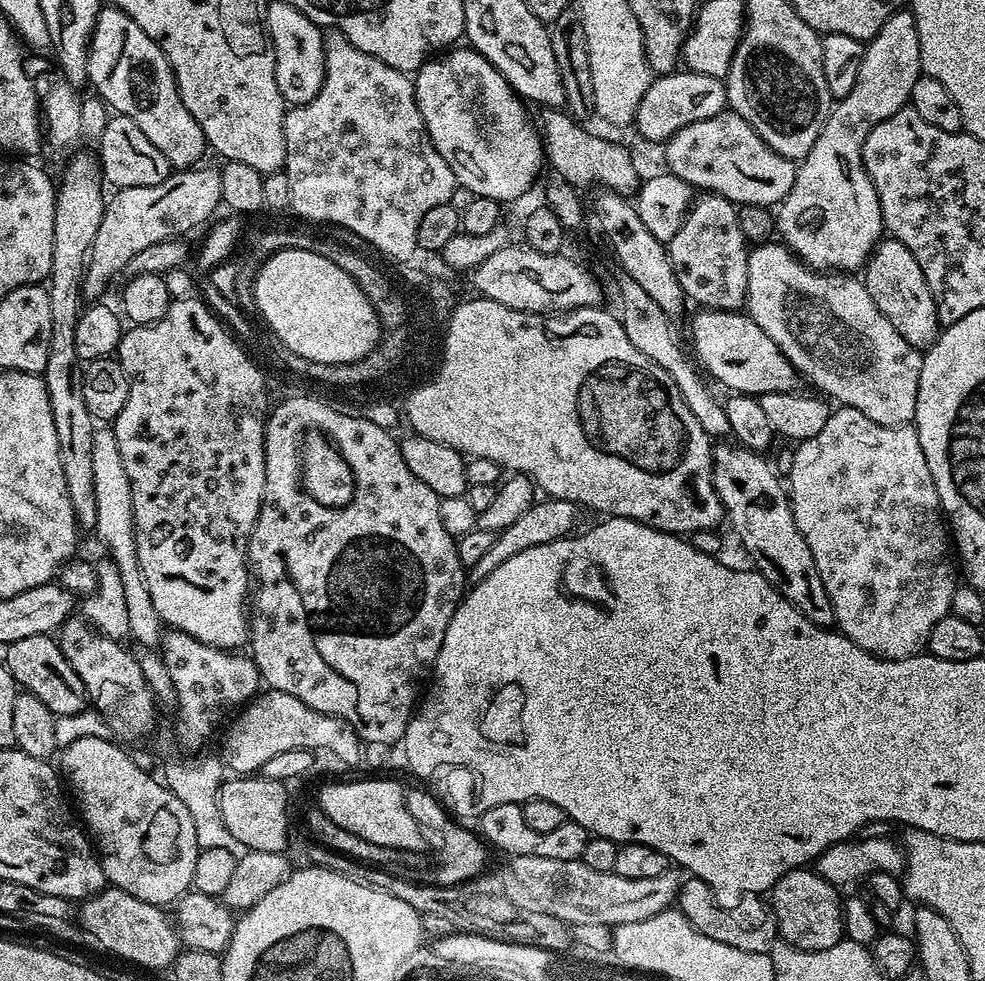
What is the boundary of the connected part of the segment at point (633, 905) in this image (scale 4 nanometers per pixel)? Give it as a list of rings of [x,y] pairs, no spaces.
[[[513,856],[501,872],[487,873],[488,883],[494,894],[505,896],[516,907],[553,915],[564,925],[582,922],[600,922],[609,926],[622,923],[643,922],[677,903],[677,896],[685,877],[681,869],[669,866],[655,878],[622,878],[622,874],[610,871],[603,873],[586,866],[579,860],[555,860]]]

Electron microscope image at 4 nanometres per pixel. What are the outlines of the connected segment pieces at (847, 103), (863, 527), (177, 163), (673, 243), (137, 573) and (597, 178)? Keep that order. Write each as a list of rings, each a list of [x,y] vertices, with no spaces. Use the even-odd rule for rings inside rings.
[[[911,11],[895,12],[886,18],[876,37],[867,41],[854,87],[850,89],[850,94],[839,97],[833,103],[818,138],[814,138],[814,146],[810,146],[804,159],[799,161],[790,194],[786,194],[786,198],[780,201],[775,213],[779,239],[787,244],[797,260],[809,268],[841,274],[855,273],[868,263],[869,256],[885,235],[878,194],[874,190],[874,182],[870,182],[870,174],[866,174],[862,146],[866,142],[866,134],[870,134],[878,122],[898,114],[898,110],[902,110],[911,101],[914,82],[918,82],[920,75],[922,69],[916,23]]]
[[[840,406],[829,411],[826,426],[822,426],[822,430],[814,434],[814,438],[799,441],[795,448],[796,453],[792,456],[792,469],[788,472],[788,480],[786,476],[794,522],[798,522],[798,530],[802,538],[806,538],[806,546],[810,546],[810,554],[814,554],[814,566],[818,566],[818,574],[822,578],[822,586],[826,586],[826,594],[830,594],[830,602],[836,615],[835,627],[843,632],[846,638],[850,638],[850,642],[862,646],[862,650],[873,652],[875,656],[885,660],[901,660],[921,655],[927,649],[934,622],[951,613],[952,595],[958,587],[958,572],[957,569],[956,572],[952,569],[954,556],[950,551],[950,532],[946,527],[946,517],[940,506],[938,490],[934,486],[930,466],[926,466],[926,454],[922,454],[922,446],[918,442],[915,427],[912,424],[903,424],[901,428],[882,426],[878,422],[870,422],[870,418],[862,414],[862,410]]]
[[[101,7],[88,51],[88,84],[115,115],[130,118],[162,150],[173,169],[191,168],[203,161],[206,141],[202,126],[186,110],[166,54],[121,8]]]
[[[704,194],[695,201],[688,213],[684,215],[682,226],[678,226],[678,234],[674,234],[672,240],[667,241],[670,266],[674,266],[674,274],[682,286],[685,297],[692,300],[696,306],[704,308],[721,308],[727,312],[734,312],[745,307],[748,299],[748,287],[746,286],[746,266],[748,265],[748,253],[750,245],[744,239],[742,230],[738,226],[737,205],[729,202],[721,196]]]
[[[108,426],[97,427],[94,434],[94,498],[98,502],[98,518],[94,535],[104,543],[103,551],[117,563],[127,607],[129,635],[137,645],[156,648],[163,639],[164,625],[151,601],[149,587],[142,576],[136,549],[134,526],[134,502],[130,490],[130,478],[126,478],[126,466],[122,466],[122,454],[118,454],[118,438]]]
[[[560,108],[539,109],[539,127],[542,129],[544,155],[550,168],[557,172],[563,183],[572,185],[577,190],[585,190],[591,184],[600,184],[601,189],[617,192],[631,197],[642,183],[642,176],[636,173],[636,164],[632,156],[620,144],[612,140],[603,140],[583,128],[579,119],[573,118]]]

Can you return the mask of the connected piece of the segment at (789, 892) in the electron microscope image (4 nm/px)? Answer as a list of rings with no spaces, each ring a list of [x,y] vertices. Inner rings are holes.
[[[807,867],[787,872],[770,889],[770,905],[776,916],[779,939],[798,950],[830,950],[841,943],[844,935],[844,909],[837,885],[826,882]]]

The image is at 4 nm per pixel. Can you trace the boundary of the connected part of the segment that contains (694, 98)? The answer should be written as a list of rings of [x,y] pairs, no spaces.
[[[687,70],[665,72],[657,75],[646,94],[642,94],[642,102],[638,102],[634,129],[636,128],[637,134],[644,140],[663,142],[678,130],[682,130],[682,126],[690,126],[690,122],[714,118],[714,114],[725,111],[727,102],[728,90],[724,80],[710,74]]]

